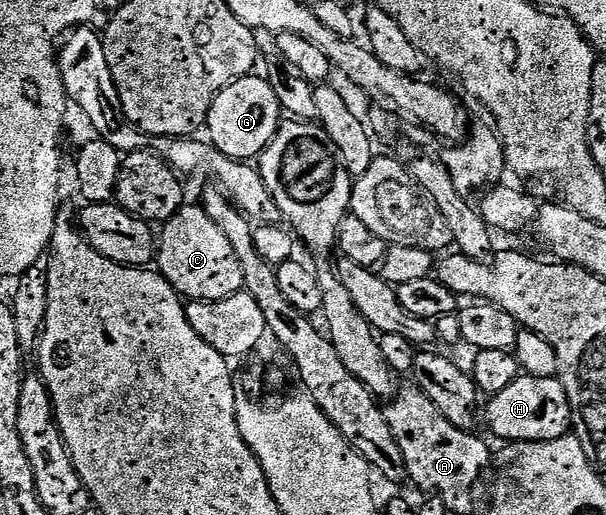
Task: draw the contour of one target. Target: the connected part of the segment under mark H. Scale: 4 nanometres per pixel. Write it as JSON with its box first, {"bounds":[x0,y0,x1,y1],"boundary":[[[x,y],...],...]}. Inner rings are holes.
{"bounds":[488,373,574,445],"boundary":[[[521,373],[507,385],[506,389],[493,394],[488,403],[488,427],[500,439],[513,439],[519,445],[550,442],[569,434],[572,419],[574,423],[574,403],[568,400],[568,391],[551,375],[534,376]]]}

